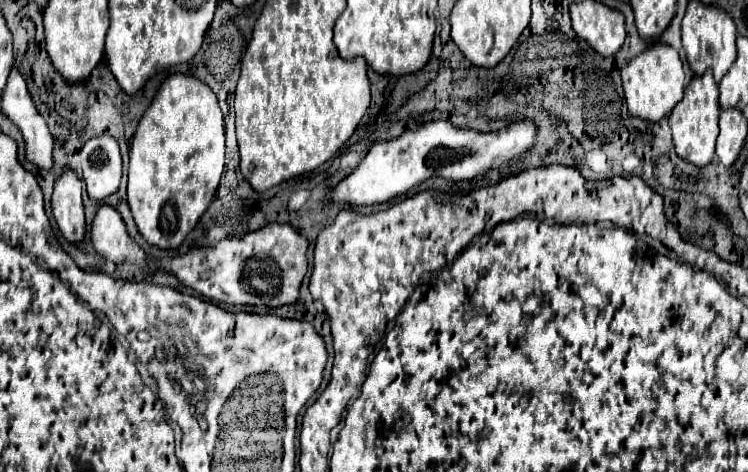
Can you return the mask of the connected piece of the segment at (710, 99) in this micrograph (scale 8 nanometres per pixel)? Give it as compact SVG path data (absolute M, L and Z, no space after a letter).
M706 71L702 77L694 77L690 81L690 85L686 87L684 99L670 113L672 141L674 141L678 157L682 157L684 161L696 167L708 165L714 159L714 145L718 137L718 117L720 117L718 85L712 77L712 71Z

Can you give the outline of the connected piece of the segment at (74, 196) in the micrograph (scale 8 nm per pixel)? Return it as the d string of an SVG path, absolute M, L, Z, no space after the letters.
M66 169L54 183L52 211L66 241L80 247L88 233L88 221L82 205L82 181L70 169Z

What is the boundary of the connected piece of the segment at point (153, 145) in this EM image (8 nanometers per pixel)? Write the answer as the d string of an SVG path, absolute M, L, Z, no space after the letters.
M170 75L130 143L128 205L142 237L160 249L176 249L216 195L224 167L224 119L212 89L190 75Z

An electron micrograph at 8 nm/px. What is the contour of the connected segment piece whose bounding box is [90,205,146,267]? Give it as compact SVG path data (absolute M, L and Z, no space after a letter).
M104 205L96 211L96 219L90 227L90 237L92 237L94 249L104 259L116 265L124 263L124 259L126 263L132 263L138 267L146 263L142 249L128 237L128 233L124 231L122 217L110 205Z

